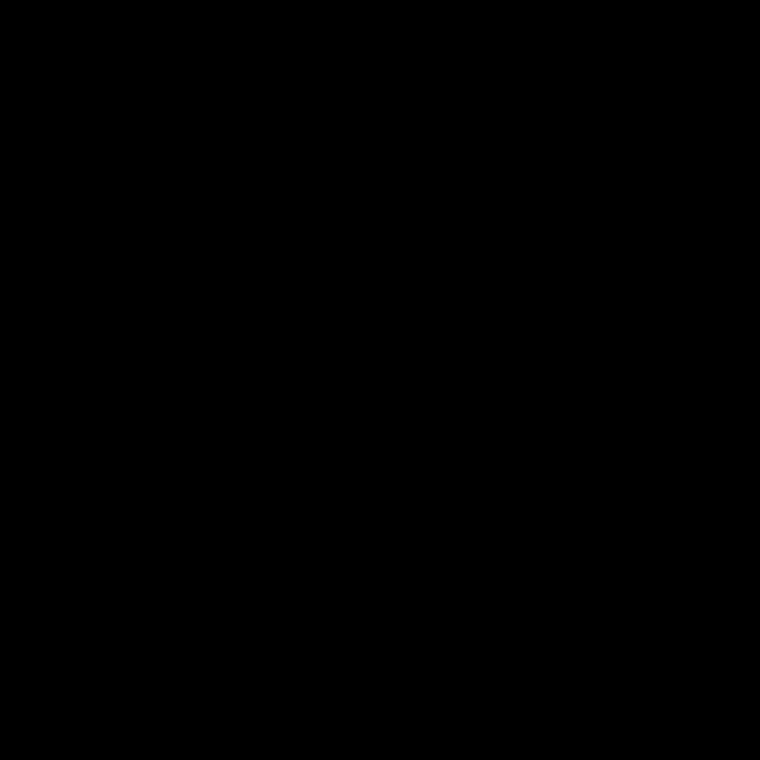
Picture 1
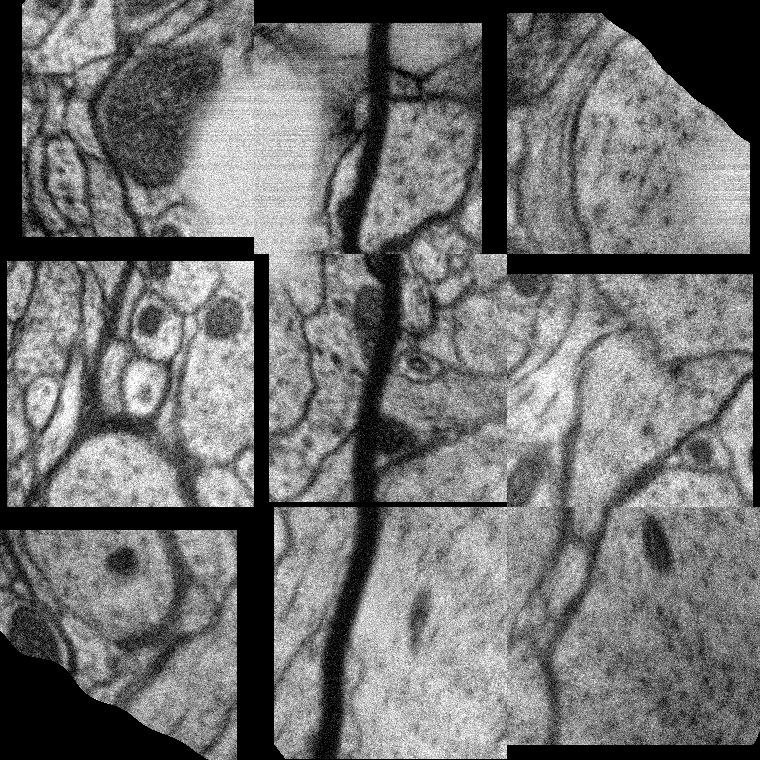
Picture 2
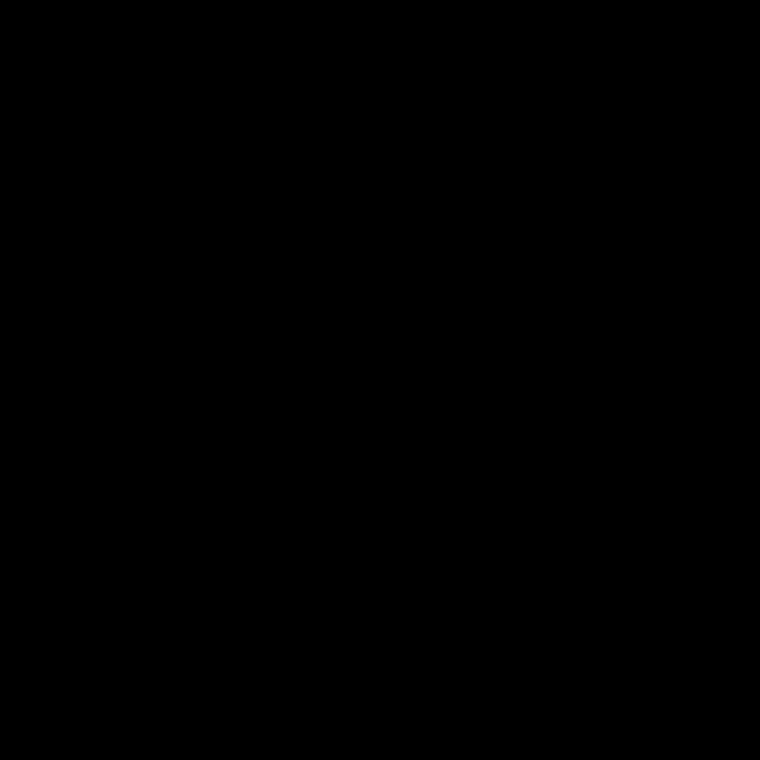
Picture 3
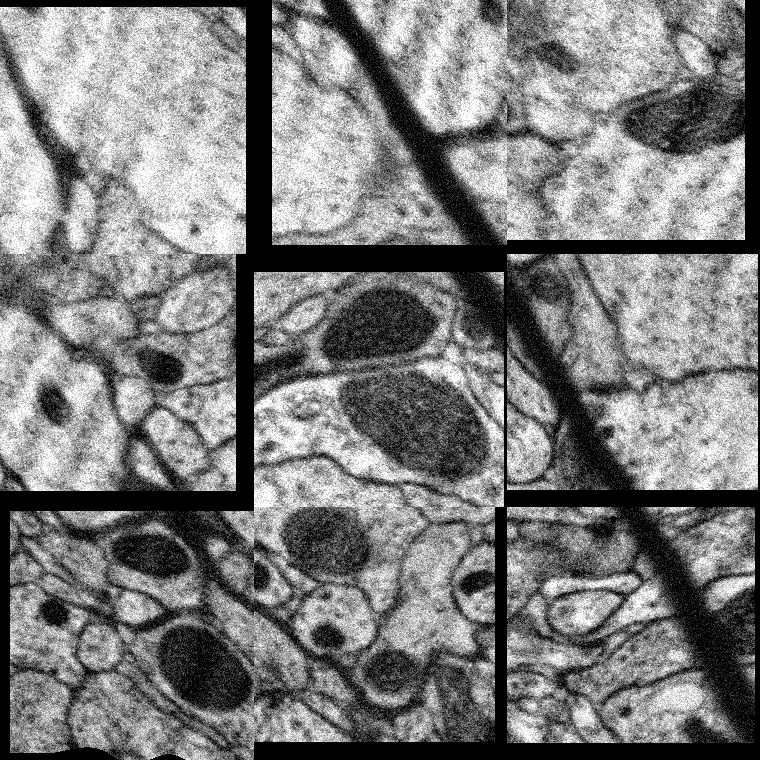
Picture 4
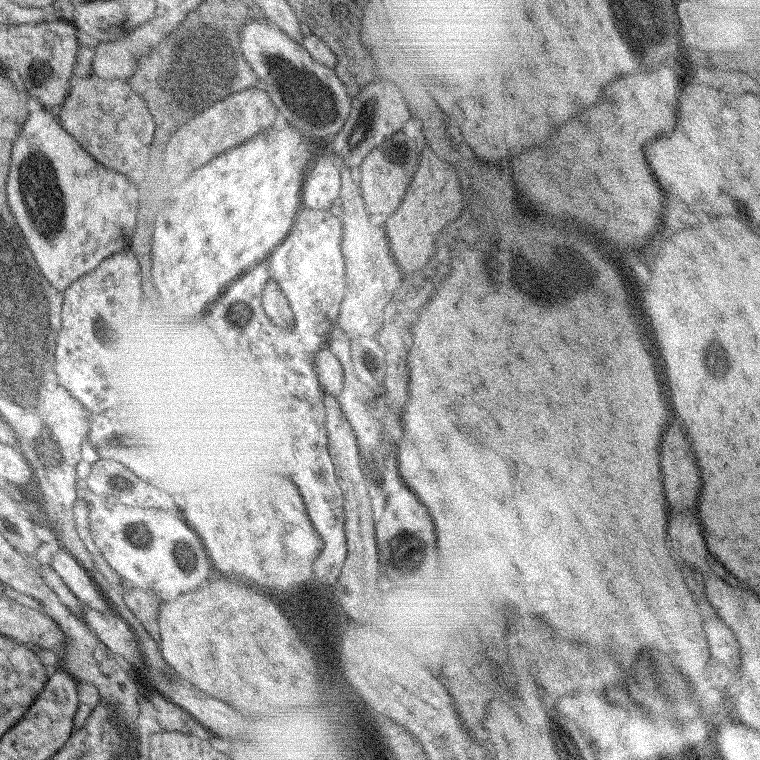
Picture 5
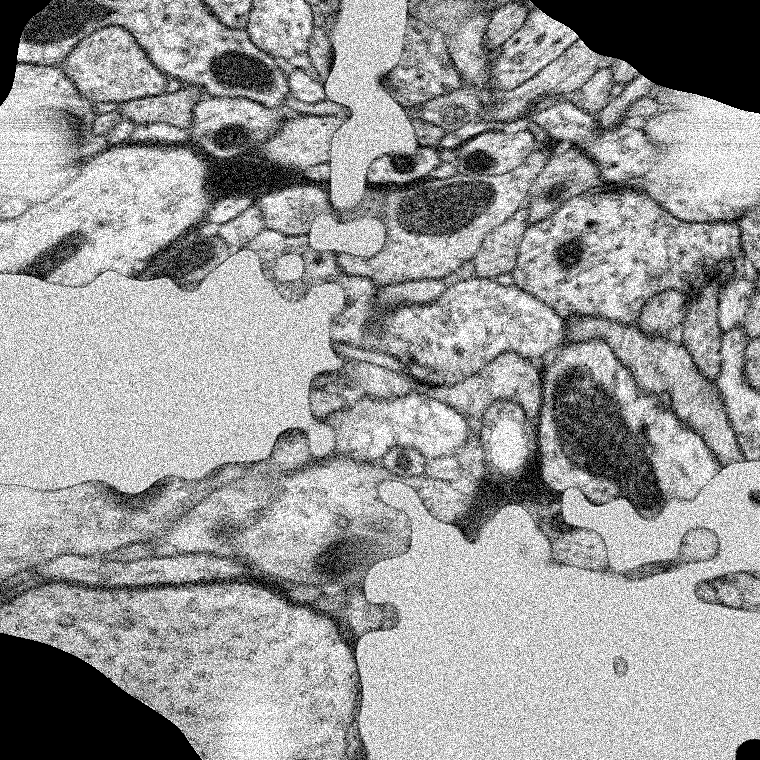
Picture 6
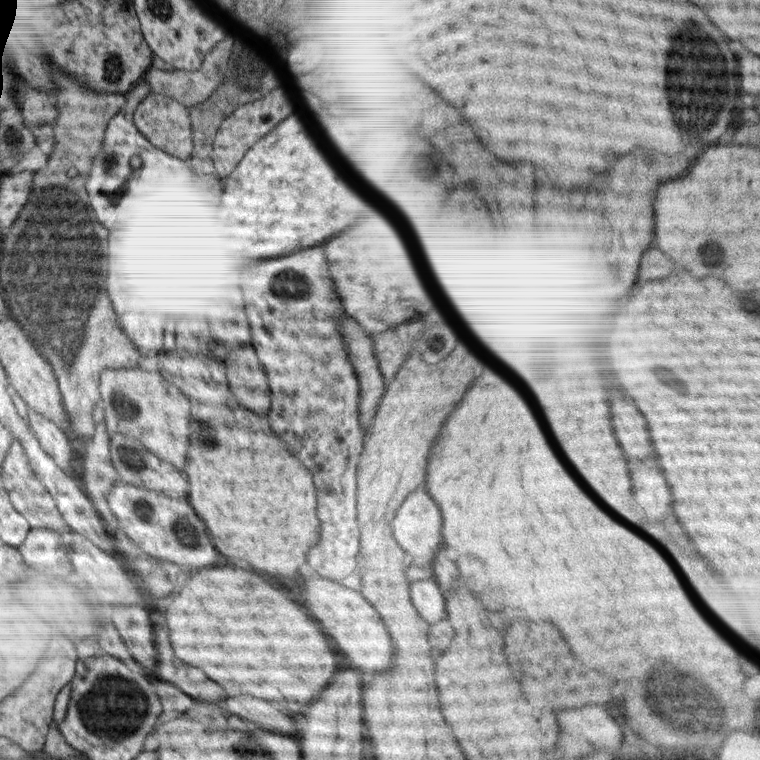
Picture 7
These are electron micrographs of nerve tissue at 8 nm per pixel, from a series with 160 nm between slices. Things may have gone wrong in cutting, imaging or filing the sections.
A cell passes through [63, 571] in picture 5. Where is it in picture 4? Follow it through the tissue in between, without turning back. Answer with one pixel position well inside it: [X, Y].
[134, 609]

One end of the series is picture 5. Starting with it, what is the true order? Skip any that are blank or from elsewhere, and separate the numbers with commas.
5, 7, 2, 4, 6

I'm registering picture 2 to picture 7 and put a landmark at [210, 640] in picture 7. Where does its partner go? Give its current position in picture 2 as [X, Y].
[78, 499]

